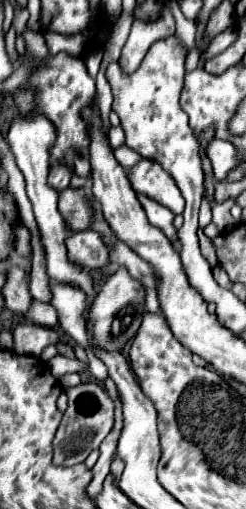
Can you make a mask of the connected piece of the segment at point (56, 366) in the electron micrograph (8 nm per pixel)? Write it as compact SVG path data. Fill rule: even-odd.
M57 355L48 361L52 375L59 380L67 373L89 372L89 366L77 359L69 359L62 355Z

